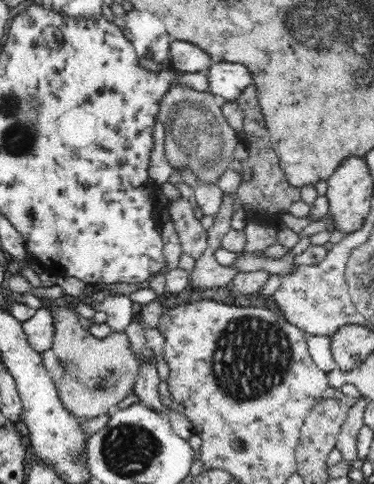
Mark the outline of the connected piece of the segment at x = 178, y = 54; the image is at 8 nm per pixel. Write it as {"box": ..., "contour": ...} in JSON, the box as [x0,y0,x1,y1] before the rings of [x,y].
{"box":[168,40,214,74],"contour":[[[172,40],[168,62],[174,70],[180,70],[184,74],[206,74],[210,66],[214,66],[210,54],[206,54],[202,48],[186,40]]]}

